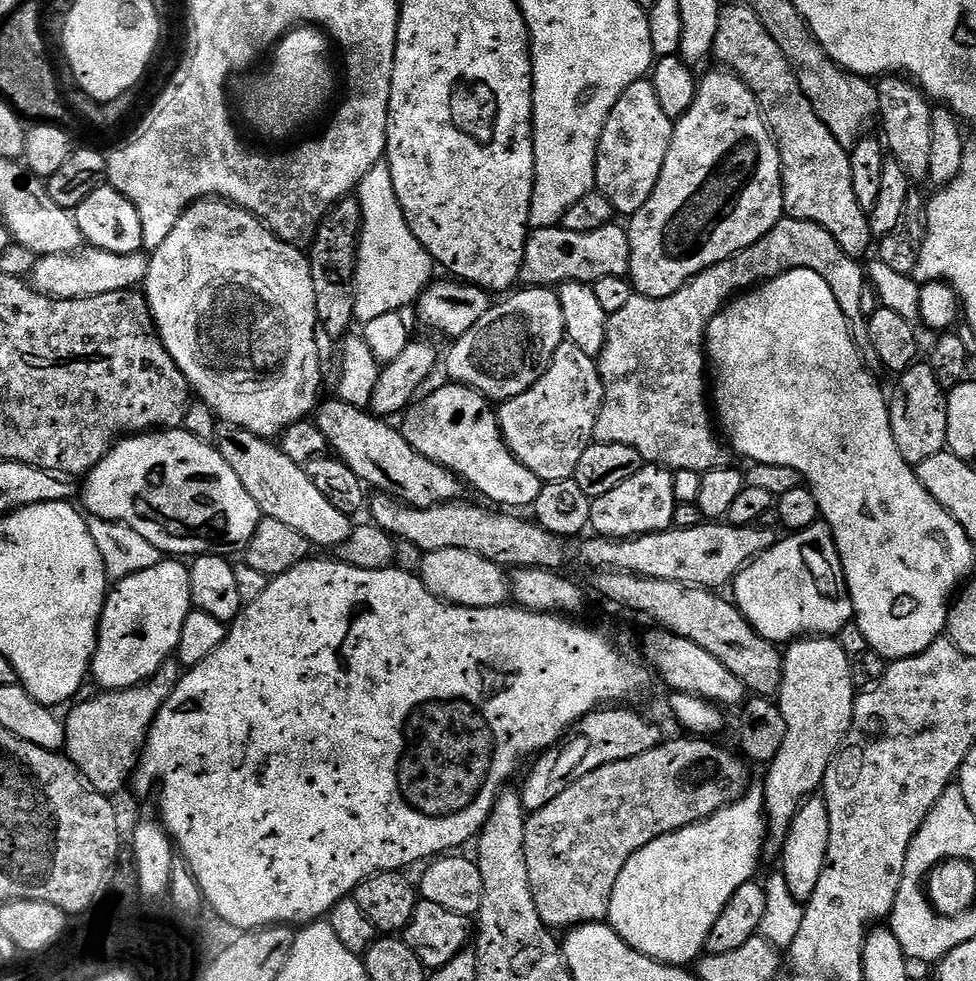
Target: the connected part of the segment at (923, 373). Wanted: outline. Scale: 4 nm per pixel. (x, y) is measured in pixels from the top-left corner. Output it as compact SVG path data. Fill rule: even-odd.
M917 362L905 372L899 373L896 389L890 392L888 413L890 430L902 458L913 466L926 462L934 454L945 451L948 447L946 438L946 390L934 378L931 363Z

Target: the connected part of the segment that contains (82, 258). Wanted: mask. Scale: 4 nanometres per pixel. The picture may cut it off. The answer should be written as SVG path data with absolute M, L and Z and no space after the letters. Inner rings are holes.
M88 246L79 252L41 257L32 270L30 283L36 291L44 296L53 296L56 300L94 298L98 294L135 289L149 272L149 262L149 255L143 251L118 255Z

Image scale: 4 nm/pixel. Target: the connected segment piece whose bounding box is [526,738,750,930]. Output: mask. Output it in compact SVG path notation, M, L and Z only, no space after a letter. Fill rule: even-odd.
M706 738L684 739L688 740L665 739L654 750L638 754L638 758L610 762L586 774L586 778L578 778L578 782L566 786L550 806L542 806L542 810L527 817L526 870L530 870L534 906L538 906L538 914L549 928L571 930L581 924L607 921L614 882L618 882L622 866L630 862L634 853L666 834L710 818L748 791L746 764L735 751L718 748Z

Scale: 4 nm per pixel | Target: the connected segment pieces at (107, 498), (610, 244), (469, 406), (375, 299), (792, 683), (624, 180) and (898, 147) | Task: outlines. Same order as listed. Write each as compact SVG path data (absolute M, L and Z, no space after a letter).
M183 427L117 440L83 484L83 507L88 507L95 519L117 520L130 530L138 530L146 542L172 558L243 549L254 538L262 519L258 502L246 494L246 486L230 470L230 462L209 441L199 440Z
M613 222L602 226L602 230L590 230L586 234L578 234L574 230L566 230L562 226L555 228L538 228L529 231L528 240L524 244L524 261L520 267L520 280L525 285L537 288L552 288L577 280L579 284L593 284L598 278L607 276L628 276L630 270L630 238L619 223Z
M448 382L445 385L445 388L430 393L424 401L421 399L405 411L403 433L406 442L410 442L418 454L426 454L426 458L434 463L452 469L467 487L469 484L474 491L493 500L488 501L493 505L508 510L531 509L540 493L542 481L526 470L526 466L519 464L506 446L500 432L497 409L488 397L465 384Z
M386 162L378 163L366 178L362 178L358 189L358 199L361 206L363 224L359 234L359 248L357 250L356 268L356 315L355 319L361 325L368 324L372 319L382 314L400 312L404 307L415 305L421 292L433 283L432 268L434 261L410 230L404 217L402 206L398 202L398 194L394 194L394 178L390 174L390 165Z
M813 636L797 638L783 649L784 673L778 693L778 703L782 710L782 718L786 718L786 739L782 741L782 750L767 765L762 783L764 794L764 814L768 826L766 837L766 852L772 858L779 857L784 851L784 843L788 837L790 826L794 822L794 814L804 805L806 800L817 795L824 783L824 775L840 748L844 735L852 725L852 715L858 695L858 687L852 681L852 666L854 660L849 657L836 638Z
M645 78L626 86L626 94L614 102L614 110L610 110L610 118L606 118L606 126L602 126L602 138L598 142L596 155L595 191L610 198L613 213L631 218L654 194L654 186L658 186L658 174L662 174L662 166L666 163L666 153L670 150L674 121L662 110L658 102L658 94L654 94L651 79Z
M903 75L883 77L876 84L878 90L879 123L884 123L883 143L912 182L928 180L930 170L931 125L933 101L924 94L919 84L905 78Z

